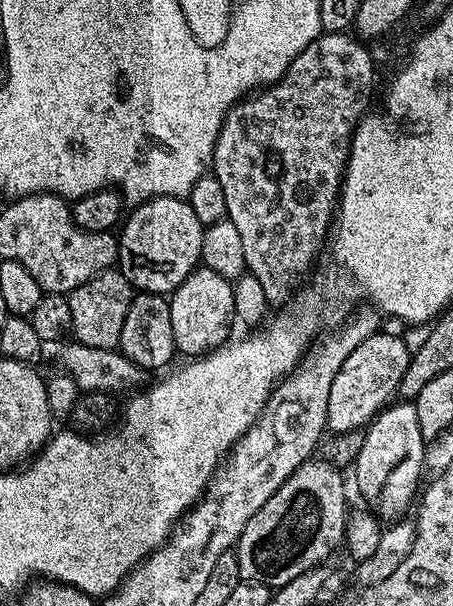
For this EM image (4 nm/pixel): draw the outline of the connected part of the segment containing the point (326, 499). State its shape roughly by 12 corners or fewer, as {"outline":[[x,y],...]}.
{"outline":[[302,463],[237,544],[278,589],[344,546],[342,470]]}

